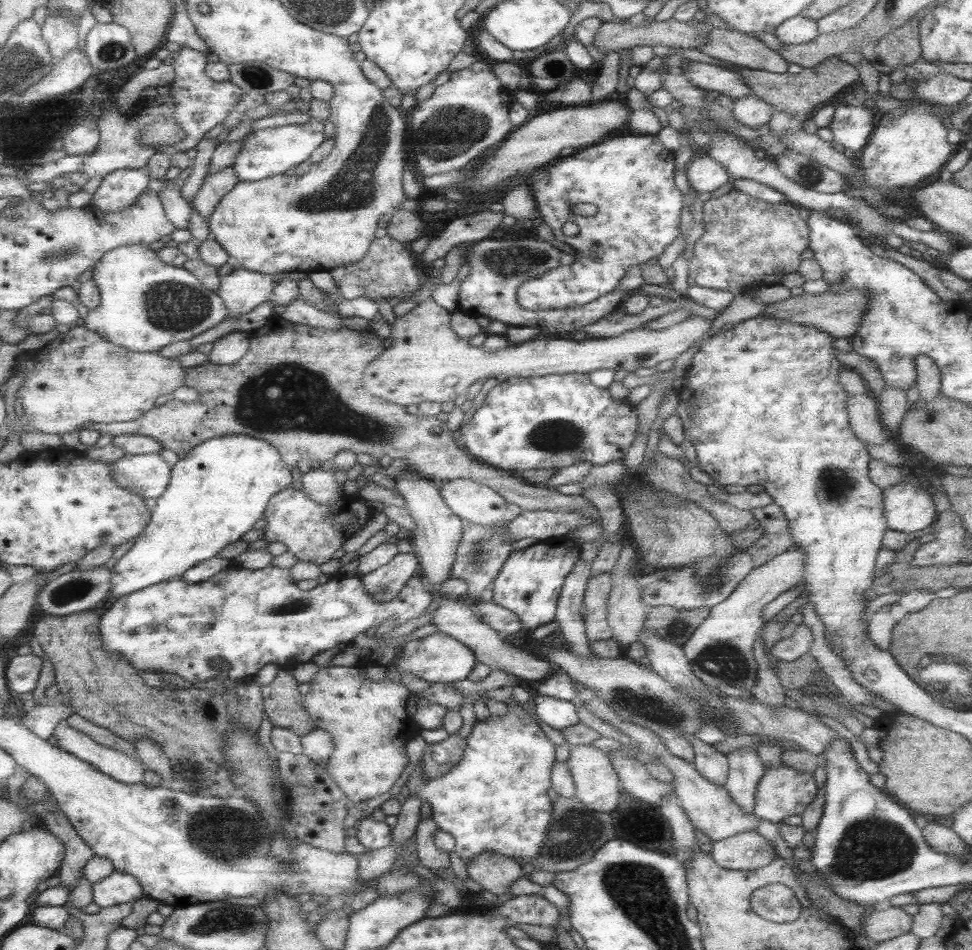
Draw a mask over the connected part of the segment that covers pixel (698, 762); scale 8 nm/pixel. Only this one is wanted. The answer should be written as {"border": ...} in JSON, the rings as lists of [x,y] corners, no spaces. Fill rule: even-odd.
{"border":[[[684,734],[682,738],[690,742],[695,752],[695,757],[692,762],[695,769],[706,778],[706,780],[724,786],[729,771],[726,752],[722,750],[719,752],[712,747],[712,745],[698,740],[694,735]]]}

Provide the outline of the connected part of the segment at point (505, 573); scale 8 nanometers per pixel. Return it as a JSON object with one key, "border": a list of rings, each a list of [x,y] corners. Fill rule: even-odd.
{"border":[[[567,537],[556,546],[536,542],[525,549],[512,551],[494,578],[492,601],[516,614],[524,629],[537,629],[555,621],[558,598],[566,577],[580,559],[580,553],[581,545]]]}

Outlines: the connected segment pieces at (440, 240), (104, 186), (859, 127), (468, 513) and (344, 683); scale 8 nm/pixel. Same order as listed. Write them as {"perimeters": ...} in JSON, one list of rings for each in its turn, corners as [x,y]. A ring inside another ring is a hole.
{"perimeters":[[[[486,210],[450,220],[444,231],[431,239],[428,248],[422,254],[416,255],[420,268],[428,267],[440,258],[444,259],[458,245],[489,238],[494,229],[502,227],[504,216],[505,213]]],[[[148,166],[112,172],[101,179],[99,193],[94,195],[91,204],[102,213],[120,212],[138,200],[148,188],[150,179]]],[[[836,106],[829,125],[834,142],[853,153],[864,149],[874,131],[875,111],[865,106]]],[[[474,480],[444,481],[440,494],[456,516],[471,524],[488,526],[511,521],[515,517],[503,496]]],[[[372,660],[350,667],[322,667],[309,681],[310,690],[303,702],[316,729],[328,732],[334,741],[325,771],[350,804],[386,794],[400,778],[408,766],[406,743],[412,730],[410,722],[421,698],[448,711],[459,711],[465,697],[451,683],[430,683],[422,693],[414,693],[401,682],[388,679],[388,673],[383,680],[372,681],[362,673]]]]}

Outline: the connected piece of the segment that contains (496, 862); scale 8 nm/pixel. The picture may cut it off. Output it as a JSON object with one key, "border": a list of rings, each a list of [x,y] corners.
{"border":[[[485,852],[470,860],[466,865],[469,878],[477,882],[482,890],[492,892],[496,896],[502,896],[509,892],[508,888],[525,876],[522,866],[515,860]]]}

